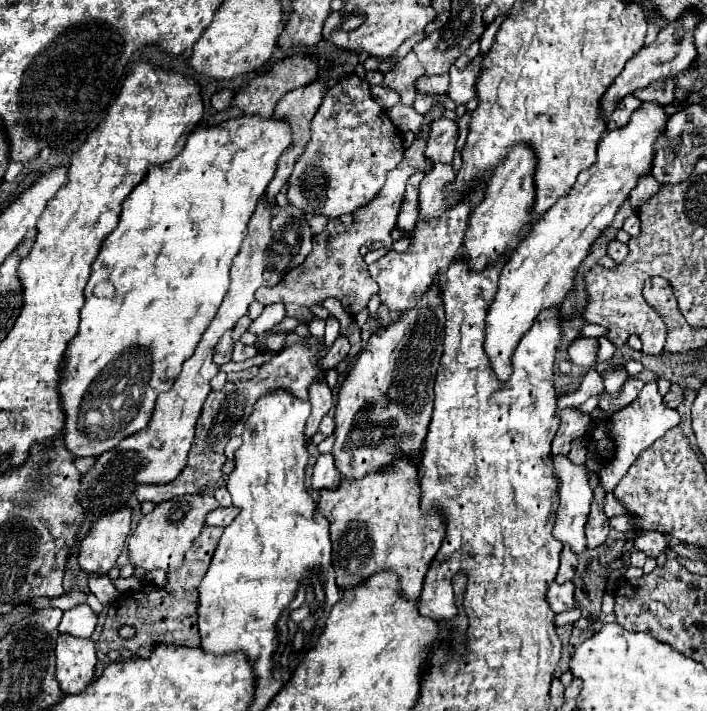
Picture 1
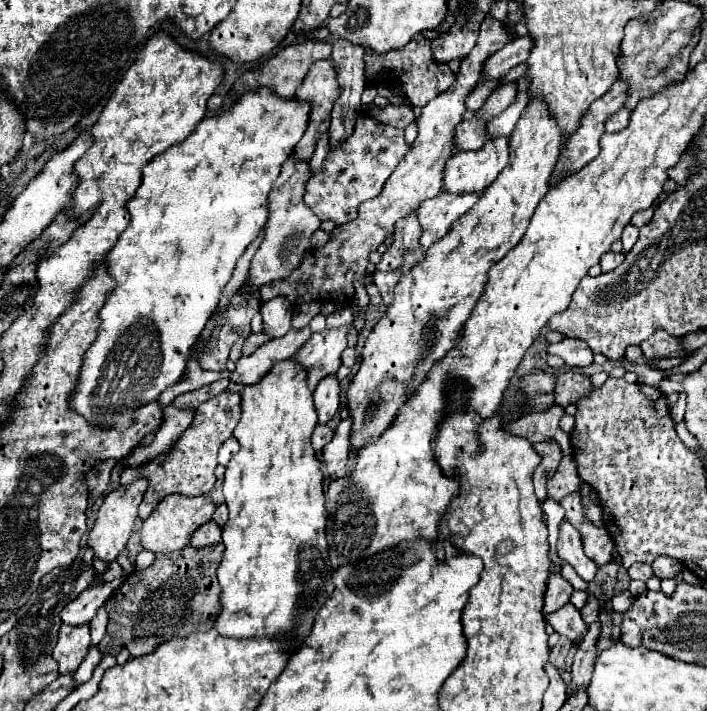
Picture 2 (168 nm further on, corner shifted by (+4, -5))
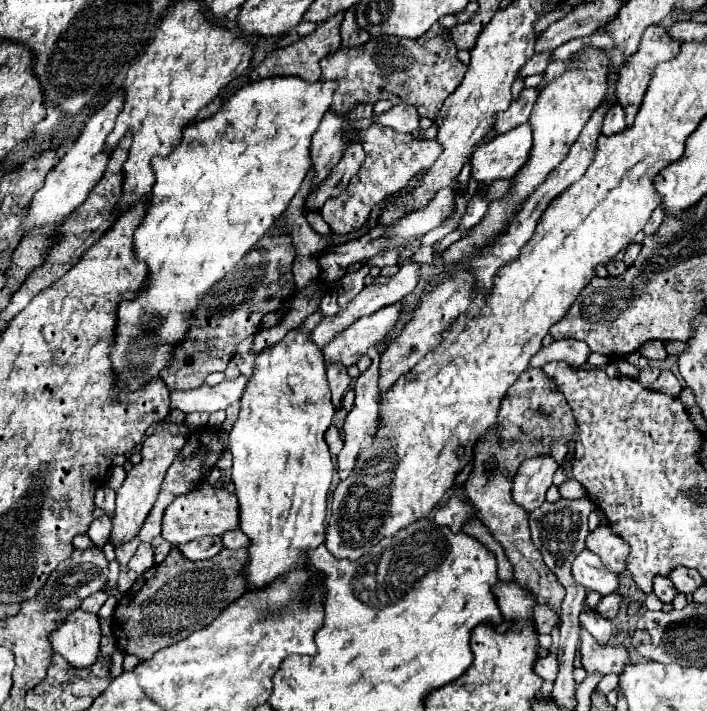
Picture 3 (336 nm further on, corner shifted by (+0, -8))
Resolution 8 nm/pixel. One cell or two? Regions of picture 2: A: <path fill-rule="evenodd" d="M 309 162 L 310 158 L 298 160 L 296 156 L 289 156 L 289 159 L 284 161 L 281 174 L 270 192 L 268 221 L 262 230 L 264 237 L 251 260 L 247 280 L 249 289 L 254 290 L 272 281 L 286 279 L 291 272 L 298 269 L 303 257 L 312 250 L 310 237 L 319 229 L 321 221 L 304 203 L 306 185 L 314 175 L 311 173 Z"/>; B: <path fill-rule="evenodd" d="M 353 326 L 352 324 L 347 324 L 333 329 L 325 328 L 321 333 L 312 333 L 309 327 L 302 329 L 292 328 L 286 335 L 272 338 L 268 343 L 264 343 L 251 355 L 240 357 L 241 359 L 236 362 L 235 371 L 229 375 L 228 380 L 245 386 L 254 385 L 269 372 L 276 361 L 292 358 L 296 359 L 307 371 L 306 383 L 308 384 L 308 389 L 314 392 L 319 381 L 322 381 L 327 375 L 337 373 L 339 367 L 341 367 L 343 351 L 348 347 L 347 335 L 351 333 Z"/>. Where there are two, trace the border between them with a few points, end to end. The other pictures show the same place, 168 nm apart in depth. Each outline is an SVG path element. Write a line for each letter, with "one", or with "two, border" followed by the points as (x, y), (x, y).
A: one
B: two, border (312, 333), (301, 346), (292, 358)

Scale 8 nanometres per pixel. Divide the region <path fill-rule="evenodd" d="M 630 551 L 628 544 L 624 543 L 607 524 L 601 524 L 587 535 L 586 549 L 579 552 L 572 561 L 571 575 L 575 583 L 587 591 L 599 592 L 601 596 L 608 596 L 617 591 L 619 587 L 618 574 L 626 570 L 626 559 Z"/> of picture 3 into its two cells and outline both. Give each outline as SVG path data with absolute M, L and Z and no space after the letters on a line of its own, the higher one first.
M601 524L587 535L586 549L599 556L607 571L619 574L626 570L626 559L630 551L628 544L624 543L607 524Z
M588 549L579 552L571 566L572 579L587 591L599 592L608 596L619 587L618 574L607 571L599 556Z

